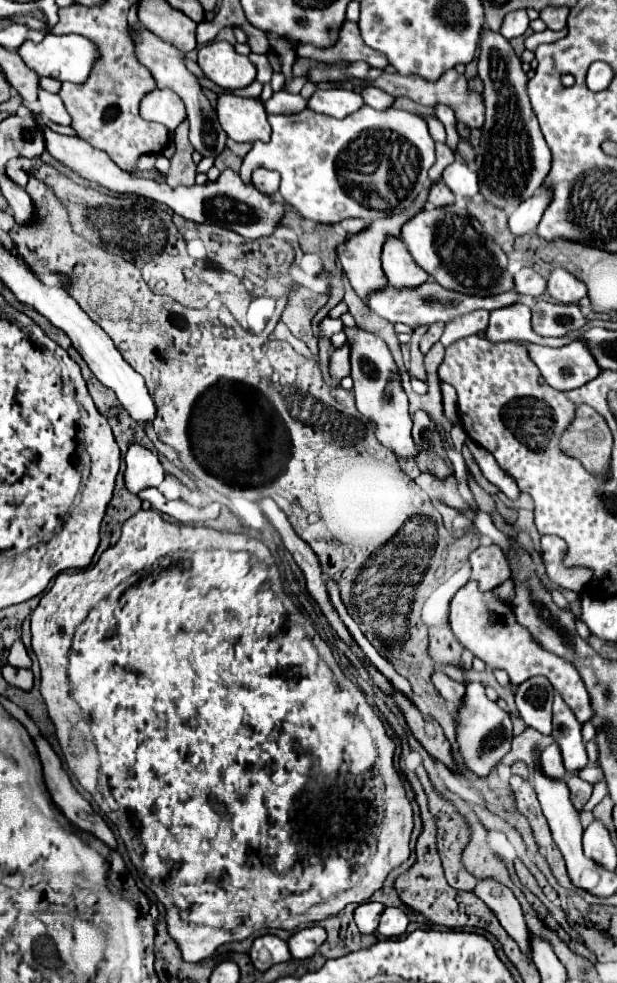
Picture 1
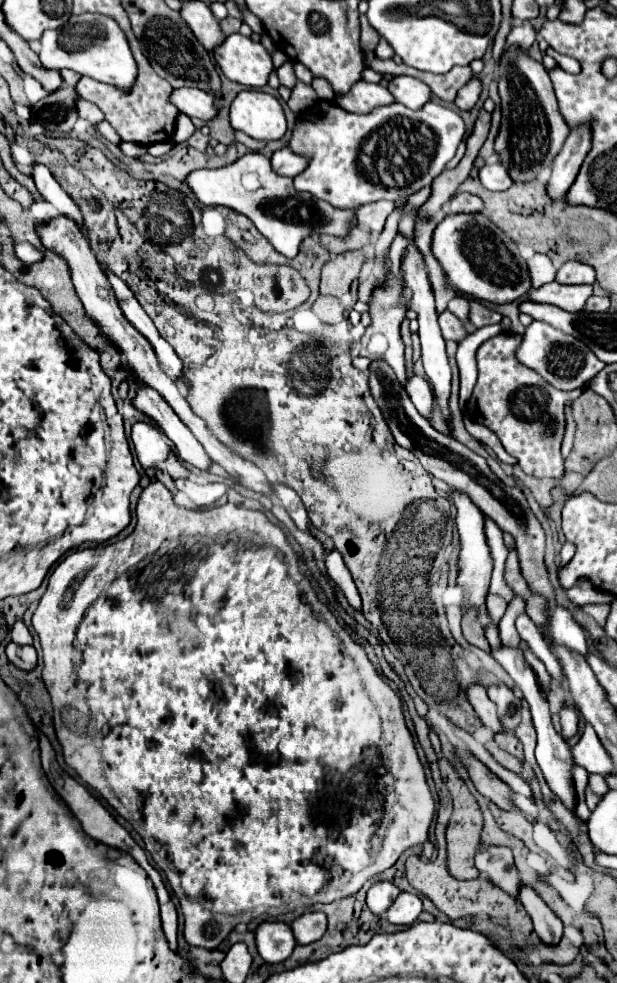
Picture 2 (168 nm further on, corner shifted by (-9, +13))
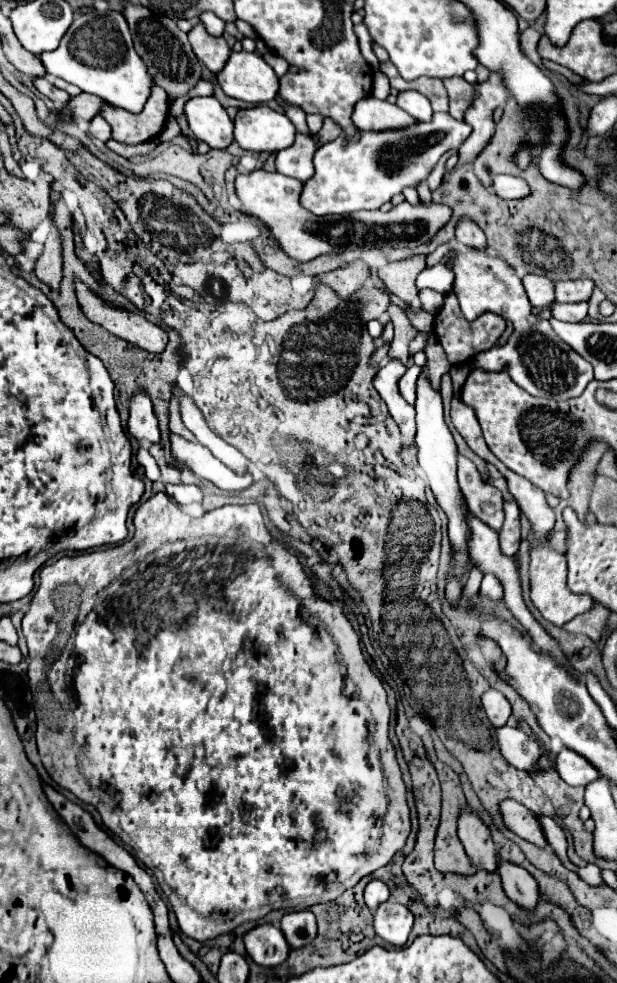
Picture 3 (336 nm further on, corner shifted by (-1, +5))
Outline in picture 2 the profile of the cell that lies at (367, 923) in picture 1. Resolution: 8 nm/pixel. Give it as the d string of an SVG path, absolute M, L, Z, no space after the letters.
M376 882L374 886L370 886L370 890L366 894L368 908L376 914L384 914L388 910L388 906L392 904L392 900L396 900L398 894L400 894L400 890L392 882Z

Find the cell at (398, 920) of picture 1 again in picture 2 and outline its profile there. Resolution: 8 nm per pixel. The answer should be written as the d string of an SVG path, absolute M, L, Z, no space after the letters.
M402 892L386 910L386 920L398 926L410 926L420 912L422 912L422 900L418 898L418 894Z

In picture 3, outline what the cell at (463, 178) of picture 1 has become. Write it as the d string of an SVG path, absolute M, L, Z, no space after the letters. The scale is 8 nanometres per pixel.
M496 176L490 190L504 198L504 200L510 200L510 198L522 198L522 196L528 196L530 188L526 186L526 182L522 178L516 178L516 176Z

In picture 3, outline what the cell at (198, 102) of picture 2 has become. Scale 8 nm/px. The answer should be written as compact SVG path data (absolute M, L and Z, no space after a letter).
M196 96L196 98L190 98L186 104L184 104L184 114L186 114L186 120L190 124L190 130L194 132L196 140L202 140L206 142L210 148L226 148L234 136L232 136L232 120L228 118L226 110L220 106L220 102L214 98L214 96Z

